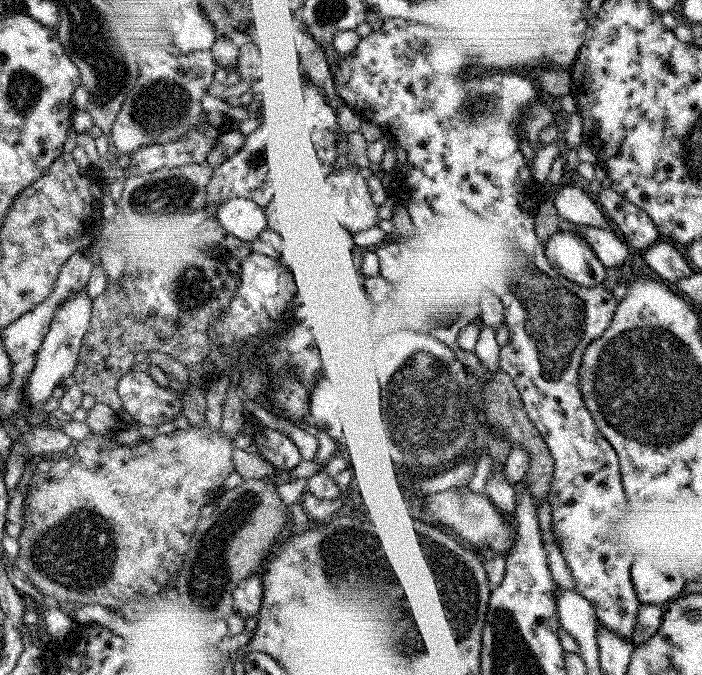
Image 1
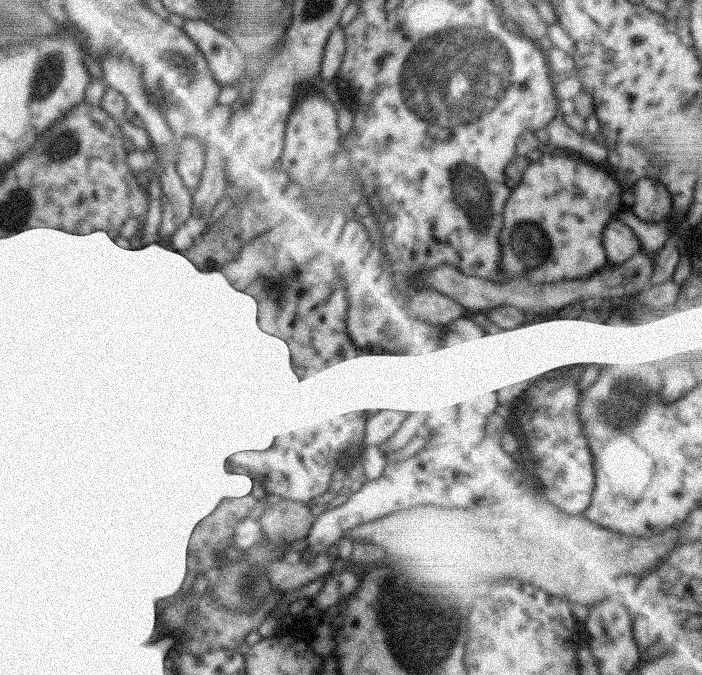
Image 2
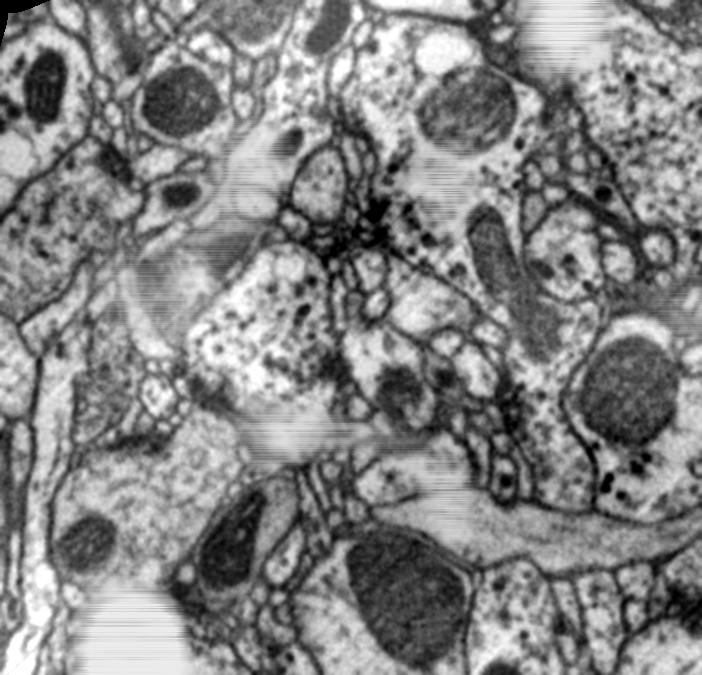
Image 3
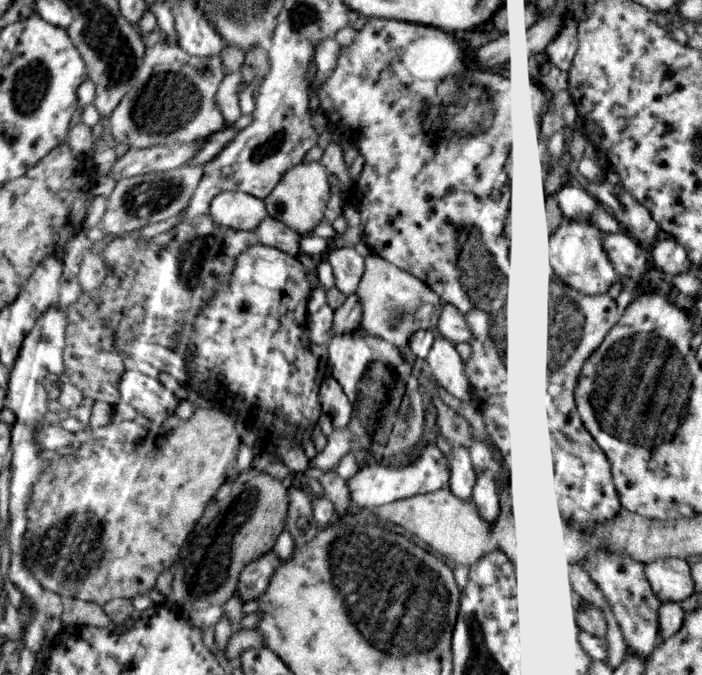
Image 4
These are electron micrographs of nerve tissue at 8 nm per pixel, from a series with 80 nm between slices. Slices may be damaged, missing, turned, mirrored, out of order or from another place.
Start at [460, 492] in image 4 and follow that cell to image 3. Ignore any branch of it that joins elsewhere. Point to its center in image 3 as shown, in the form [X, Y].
[480, 447]

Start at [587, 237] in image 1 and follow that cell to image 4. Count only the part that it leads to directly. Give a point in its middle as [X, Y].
[627, 256]

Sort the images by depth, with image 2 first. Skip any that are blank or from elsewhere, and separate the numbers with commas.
2, 3, 4, 1

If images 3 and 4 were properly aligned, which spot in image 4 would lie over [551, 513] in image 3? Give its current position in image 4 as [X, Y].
[573, 512]

